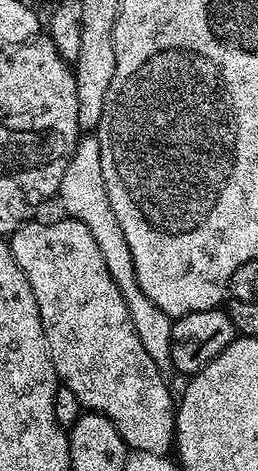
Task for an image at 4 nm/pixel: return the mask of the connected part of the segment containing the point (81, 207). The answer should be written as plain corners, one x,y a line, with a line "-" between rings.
83,134
79,137
79,143
75,146
75,153
71,156
71,161
67,164
65,174
61,178
61,186
57,193
57,200
63,203
63,208
68,217
72,220
85,222
89,226
89,234
97,241
97,246
101,250
101,258
105,258
105,266
109,266
109,274
113,274
113,282
117,282
117,290
125,298
125,306
129,306
129,318
133,318
133,330
137,330
137,338
141,338
141,346
145,346
145,354
153,358
153,362
161,369
171,368
171,339
173,330
171,325
173,317
165,314
149,298
145,296
145,290
137,282
137,270
133,266
133,254
129,252
129,242
125,242
125,234
121,232
121,226
113,214
113,206
109,206
109,194
105,190
105,174
101,174
101,146
99,137
95,134

